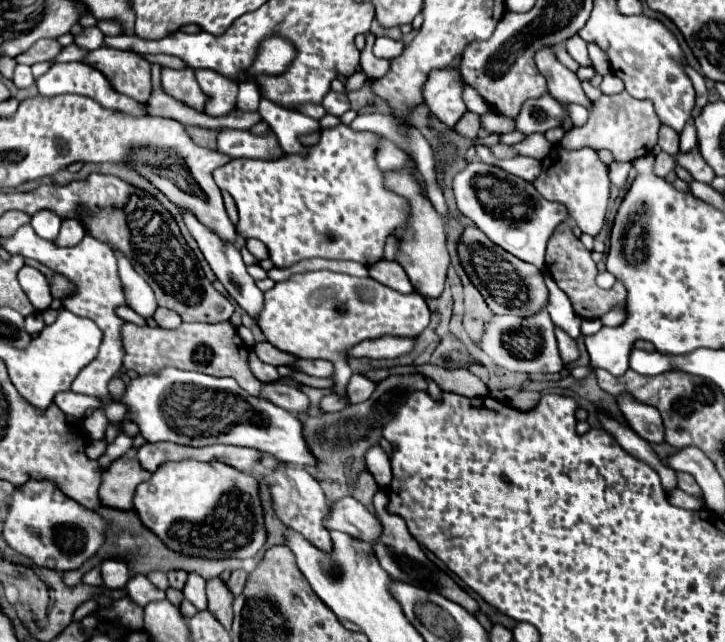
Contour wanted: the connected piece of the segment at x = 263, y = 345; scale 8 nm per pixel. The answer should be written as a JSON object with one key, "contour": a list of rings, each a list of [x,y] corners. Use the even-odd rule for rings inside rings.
{"contour":[[[256,342],[252,346],[254,354],[266,362],[266,364],[272,364],[272,366],[290,366],[290,364],[296,364],[296,356],[292,354],[286,354],[282,350],[278,350],[276,346],[270,346],[270,342]]]}

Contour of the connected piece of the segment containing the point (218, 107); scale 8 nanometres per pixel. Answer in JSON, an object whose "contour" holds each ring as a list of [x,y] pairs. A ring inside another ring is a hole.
{"contour":[[[194,70],[202,92],[208,96],[204,112],[208,116],[226,116],[236,108],[238,86],[212,70]]]}

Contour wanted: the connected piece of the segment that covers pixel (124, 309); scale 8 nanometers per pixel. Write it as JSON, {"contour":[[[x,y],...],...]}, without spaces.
{"contour":[[[120,306],[120,310],[116,312],[120,314],[120,318],[124,318],[126,322],[134,322],[138,326],[146,326],[146,318],[142,318],[138,312],[134,312],[130,306]]]}

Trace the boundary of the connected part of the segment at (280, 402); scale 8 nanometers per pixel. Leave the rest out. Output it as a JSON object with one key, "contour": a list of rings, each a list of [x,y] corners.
{"contour":[[[264,384],[264,388],[260,390],[260,396],[268,398],[276,406],[292,414],[302,414],[302,412],[308,412],[310,408],[308,396],[302,390],[294,386],[286,386],[286,384]]]}

